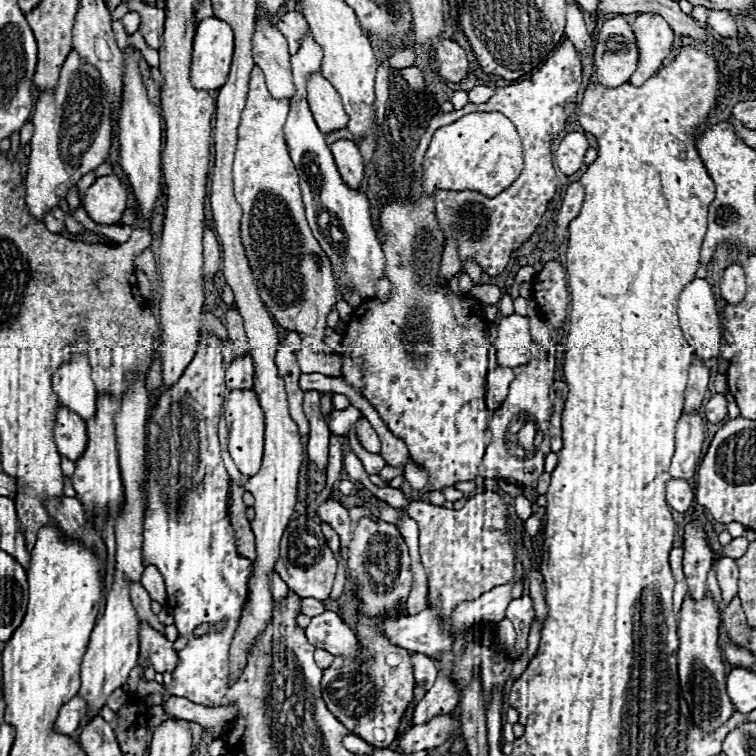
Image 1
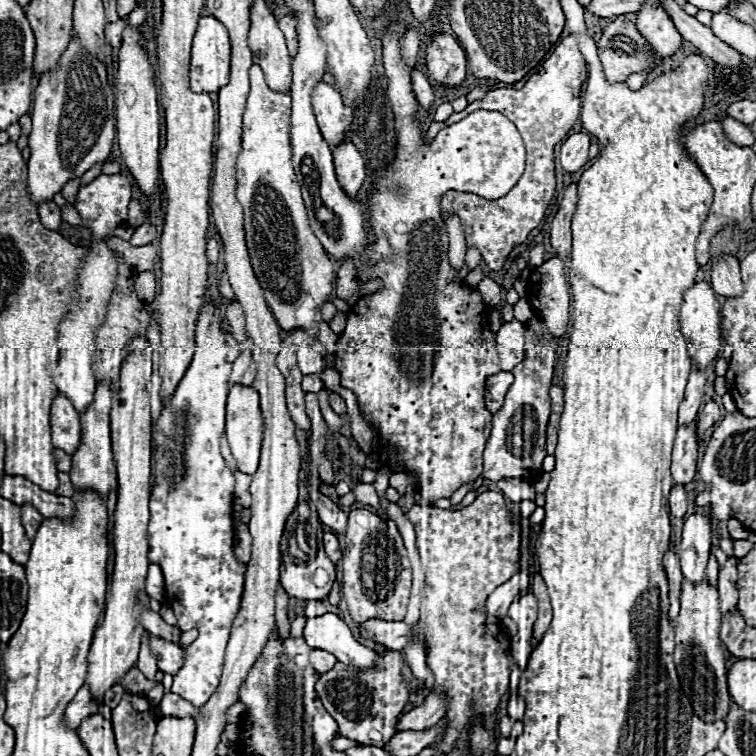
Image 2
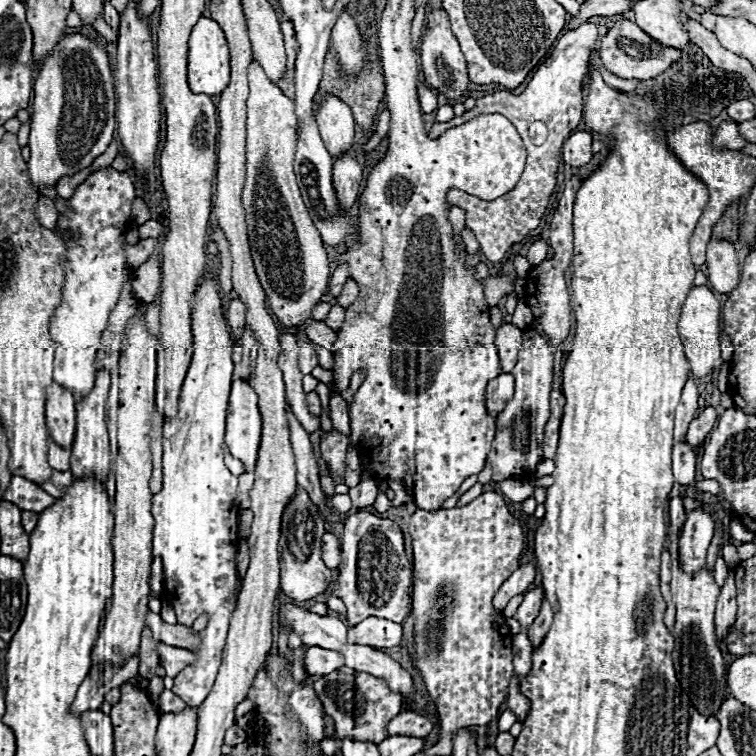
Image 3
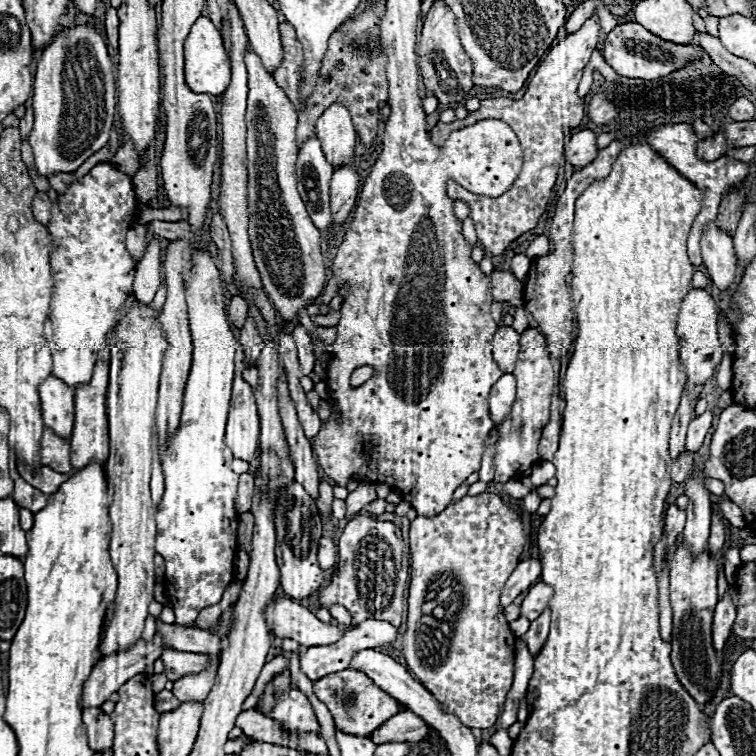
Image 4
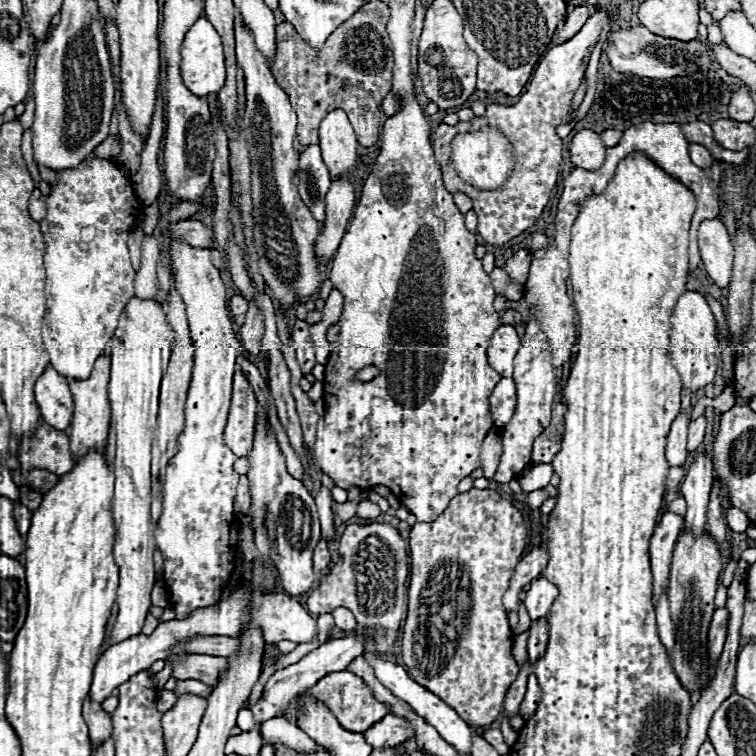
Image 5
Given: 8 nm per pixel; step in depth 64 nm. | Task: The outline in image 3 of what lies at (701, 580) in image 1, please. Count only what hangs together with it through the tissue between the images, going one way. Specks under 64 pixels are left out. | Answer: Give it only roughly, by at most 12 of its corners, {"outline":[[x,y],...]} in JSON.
{"outline":[[704,508],[688,512],[680,564],[696,574],[706,564],[714,522]]}

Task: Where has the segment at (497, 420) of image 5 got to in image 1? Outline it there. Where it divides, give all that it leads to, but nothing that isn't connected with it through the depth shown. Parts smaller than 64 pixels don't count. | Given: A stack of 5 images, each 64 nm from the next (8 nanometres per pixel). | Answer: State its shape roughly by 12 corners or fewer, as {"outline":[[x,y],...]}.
{"outline":[[496,366],[488,372],[486,406],[500,408],[508,396],[512,368]]}

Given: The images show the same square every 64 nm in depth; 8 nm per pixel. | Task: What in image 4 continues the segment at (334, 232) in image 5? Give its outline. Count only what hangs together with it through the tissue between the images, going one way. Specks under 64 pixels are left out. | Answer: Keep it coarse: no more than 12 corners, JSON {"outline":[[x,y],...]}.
{"outline":[[354,166],[334,170],[330,210],[334,232],[352,212],[360,176]]}

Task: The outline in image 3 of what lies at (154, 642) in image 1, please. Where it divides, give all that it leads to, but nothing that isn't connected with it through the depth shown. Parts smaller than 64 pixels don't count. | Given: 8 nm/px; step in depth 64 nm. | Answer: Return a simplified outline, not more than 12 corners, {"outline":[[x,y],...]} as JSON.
{"outline":[[156,642],[160,666],[174,678],[196,656],[186,648]]}

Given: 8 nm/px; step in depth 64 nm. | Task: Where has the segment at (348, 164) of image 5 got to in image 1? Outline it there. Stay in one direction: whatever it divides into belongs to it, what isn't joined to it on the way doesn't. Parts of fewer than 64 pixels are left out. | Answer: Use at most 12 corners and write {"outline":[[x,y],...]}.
{"outline":[[322,72],[306,82],[308,104],[318,128],[344,128],[342,100]]}

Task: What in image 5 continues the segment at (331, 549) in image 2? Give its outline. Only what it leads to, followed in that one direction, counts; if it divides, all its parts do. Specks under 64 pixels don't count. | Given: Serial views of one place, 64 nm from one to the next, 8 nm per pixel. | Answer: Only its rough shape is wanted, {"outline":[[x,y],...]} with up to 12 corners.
{"outline":[[326,540],[314,550],[314,568],[328,568],[332,556]]}

